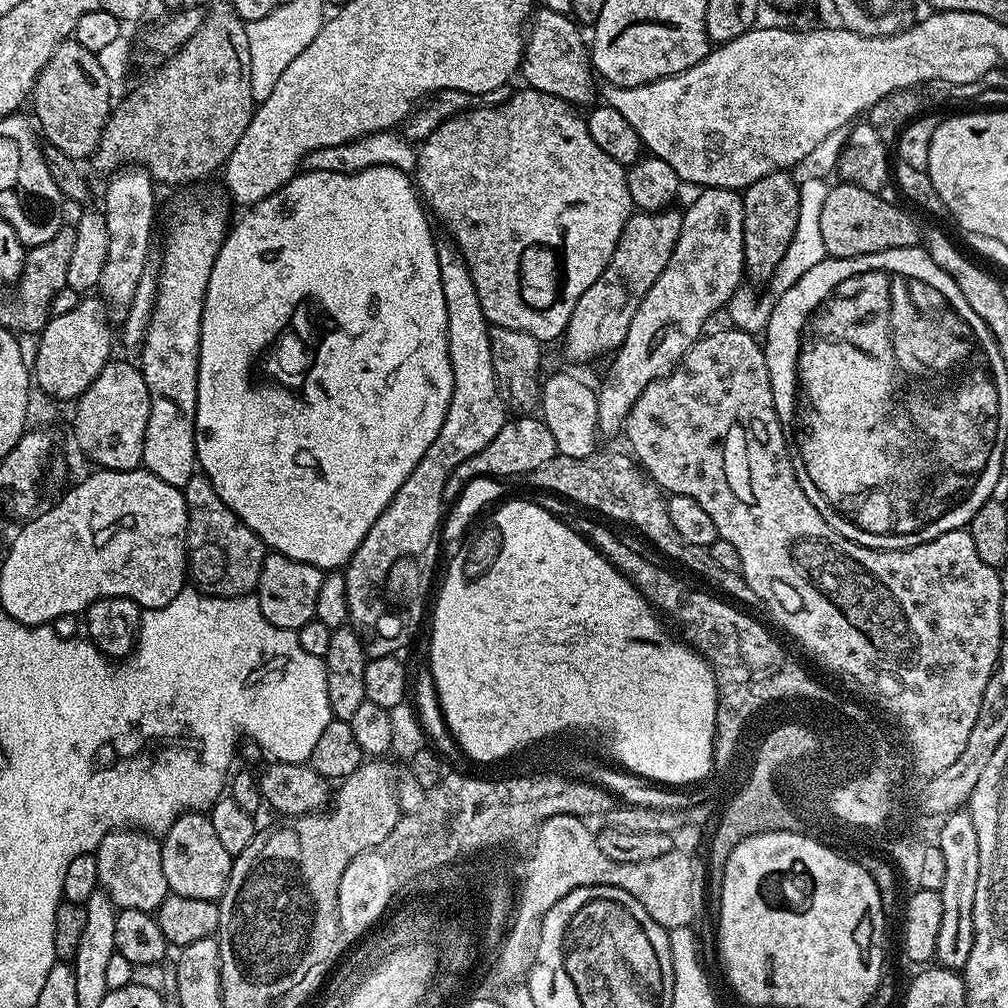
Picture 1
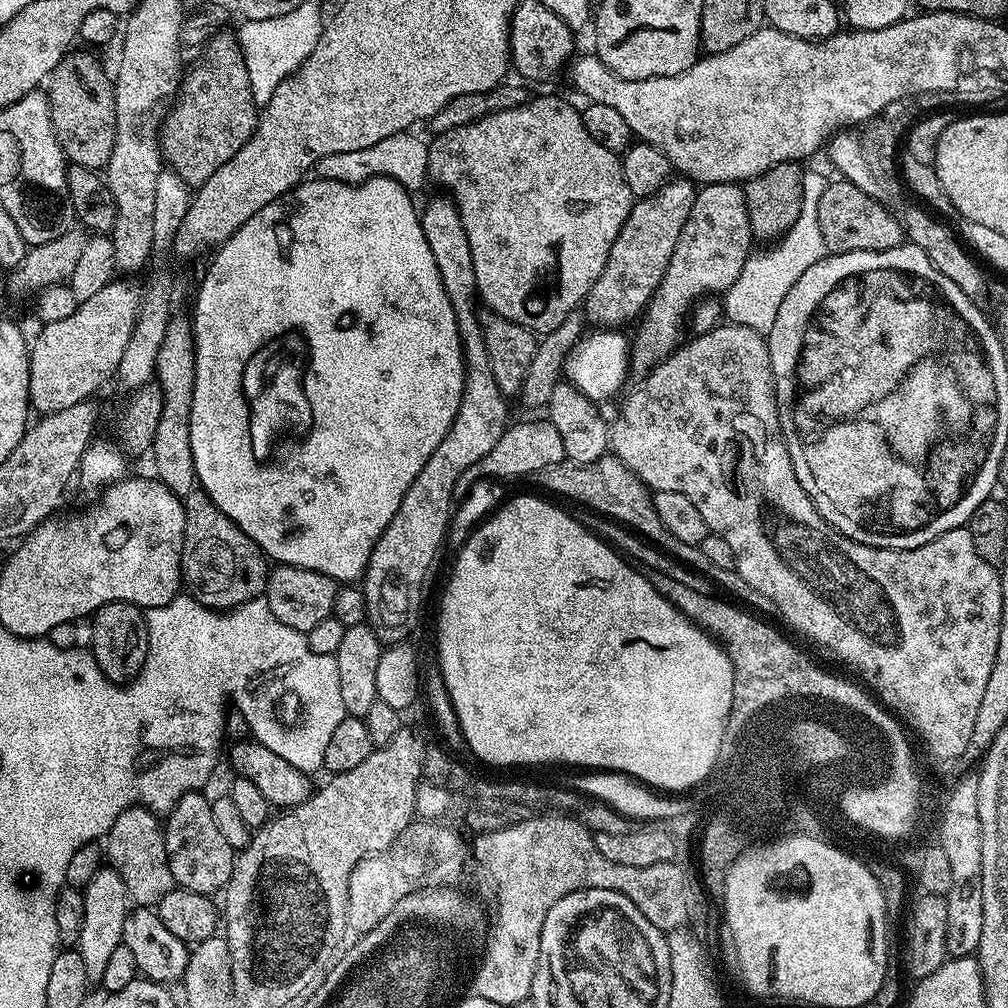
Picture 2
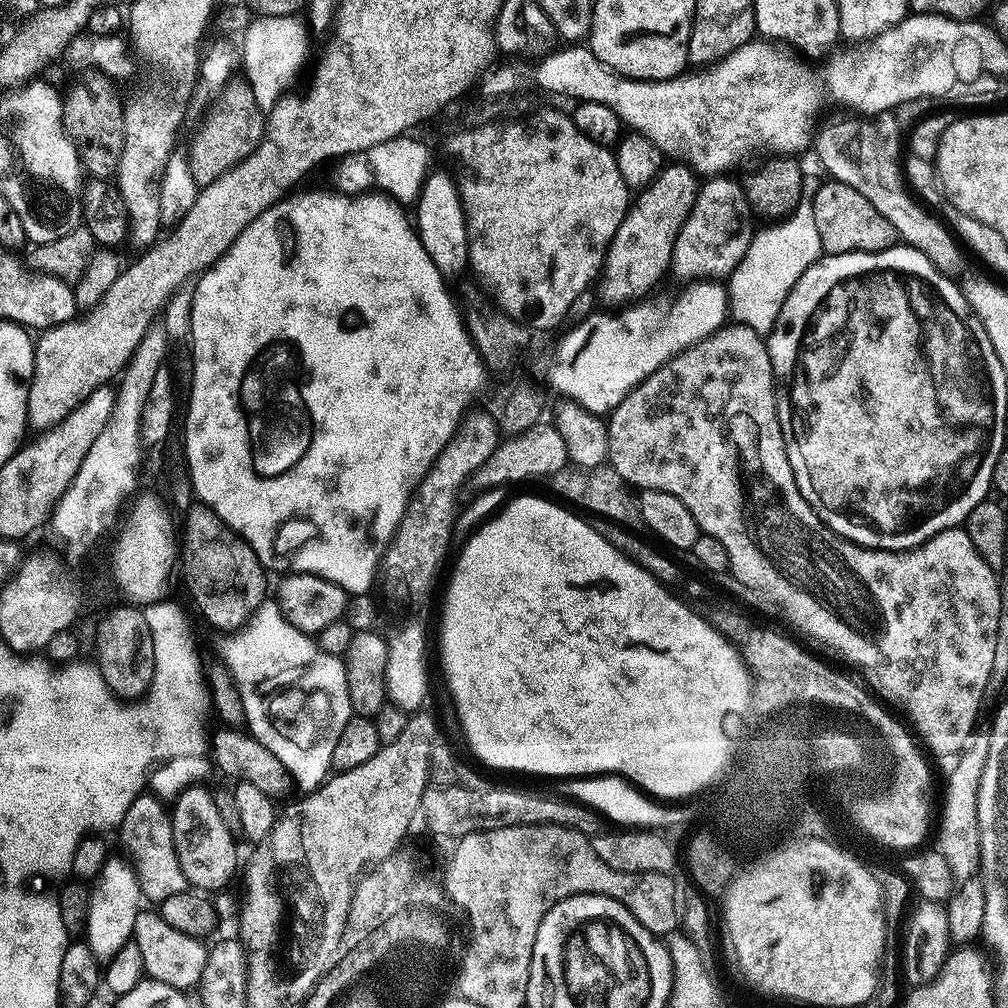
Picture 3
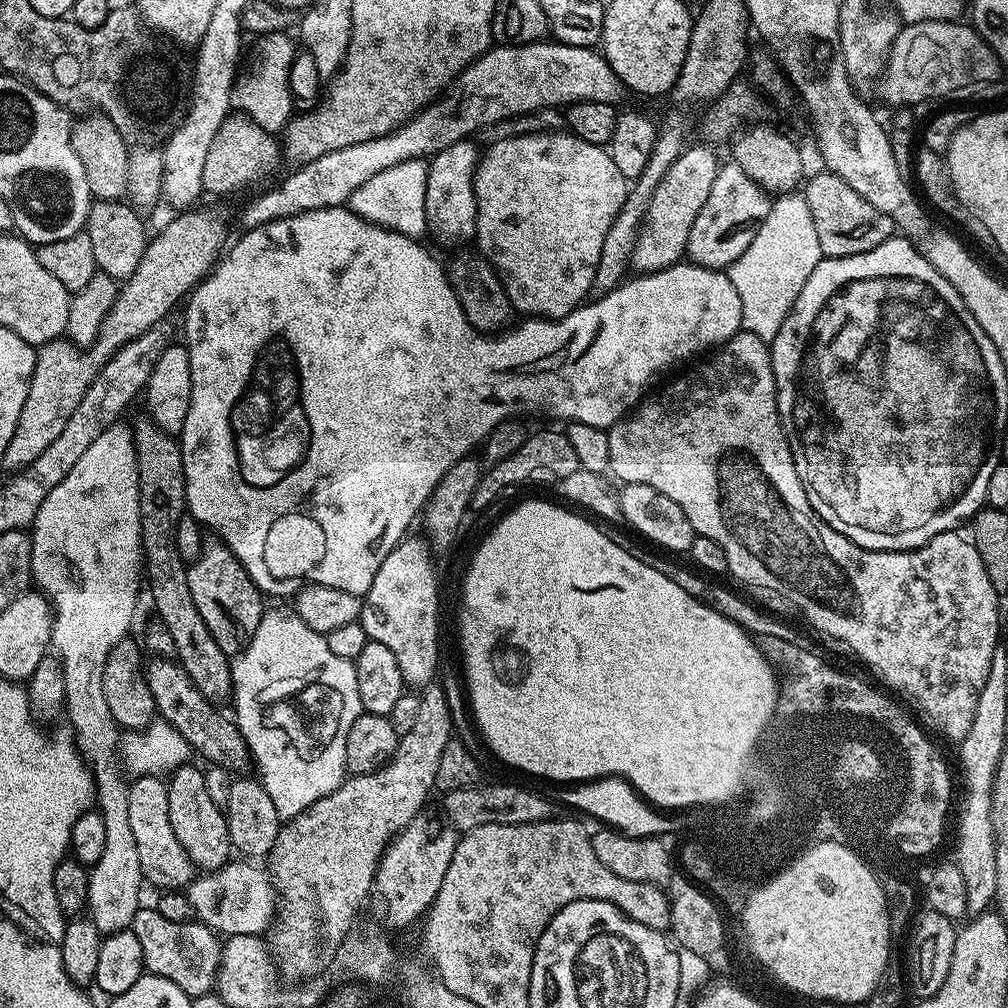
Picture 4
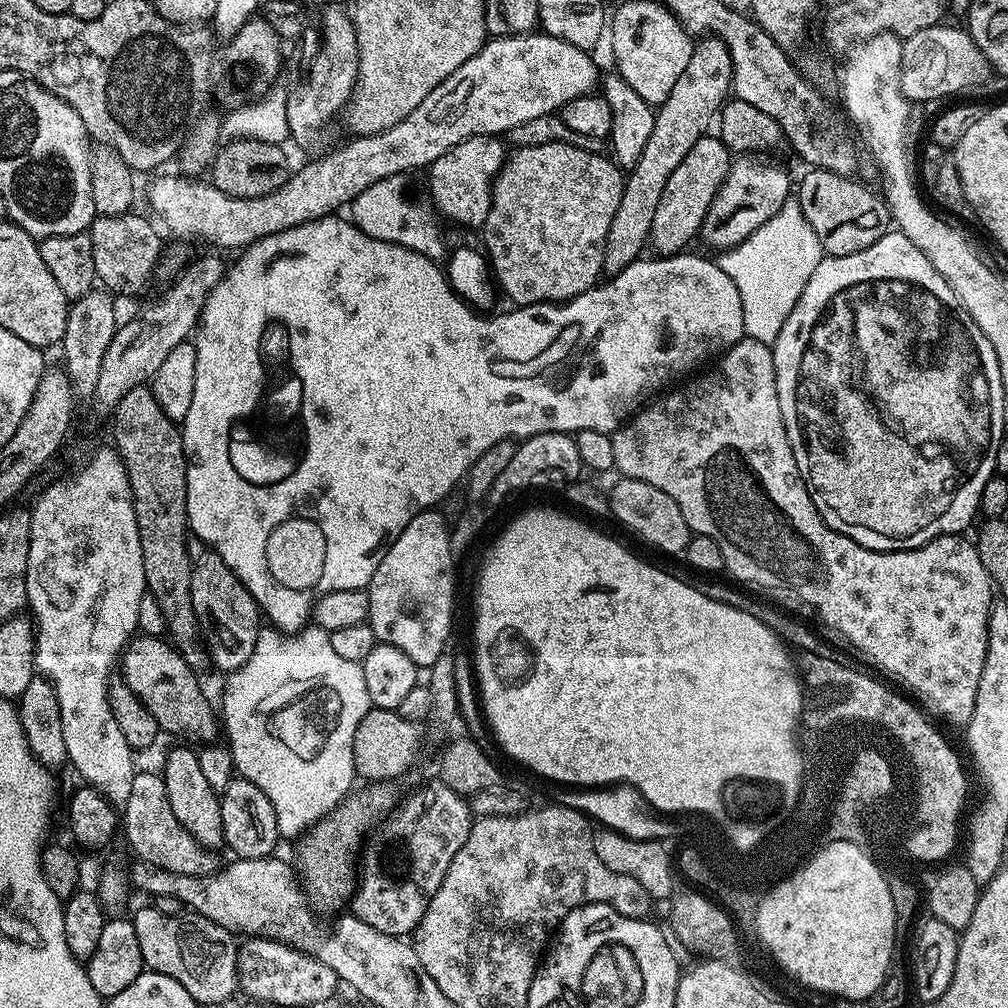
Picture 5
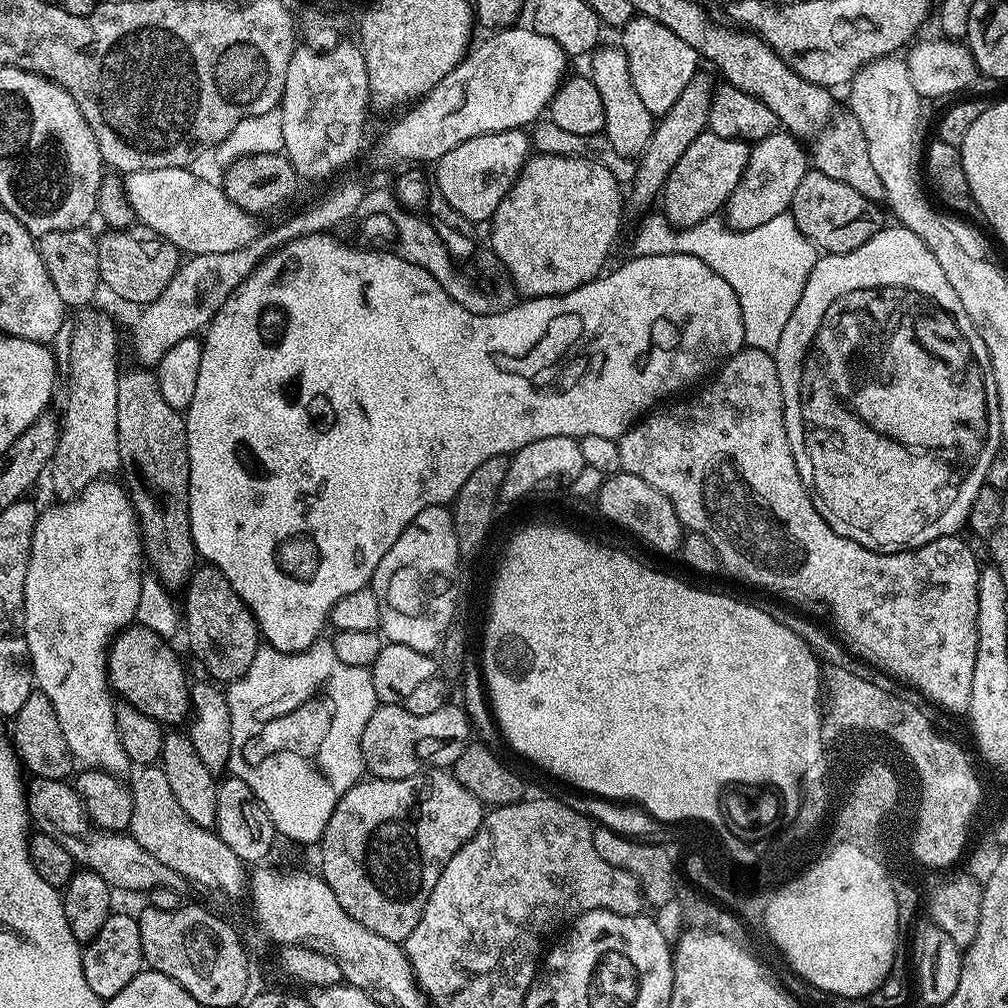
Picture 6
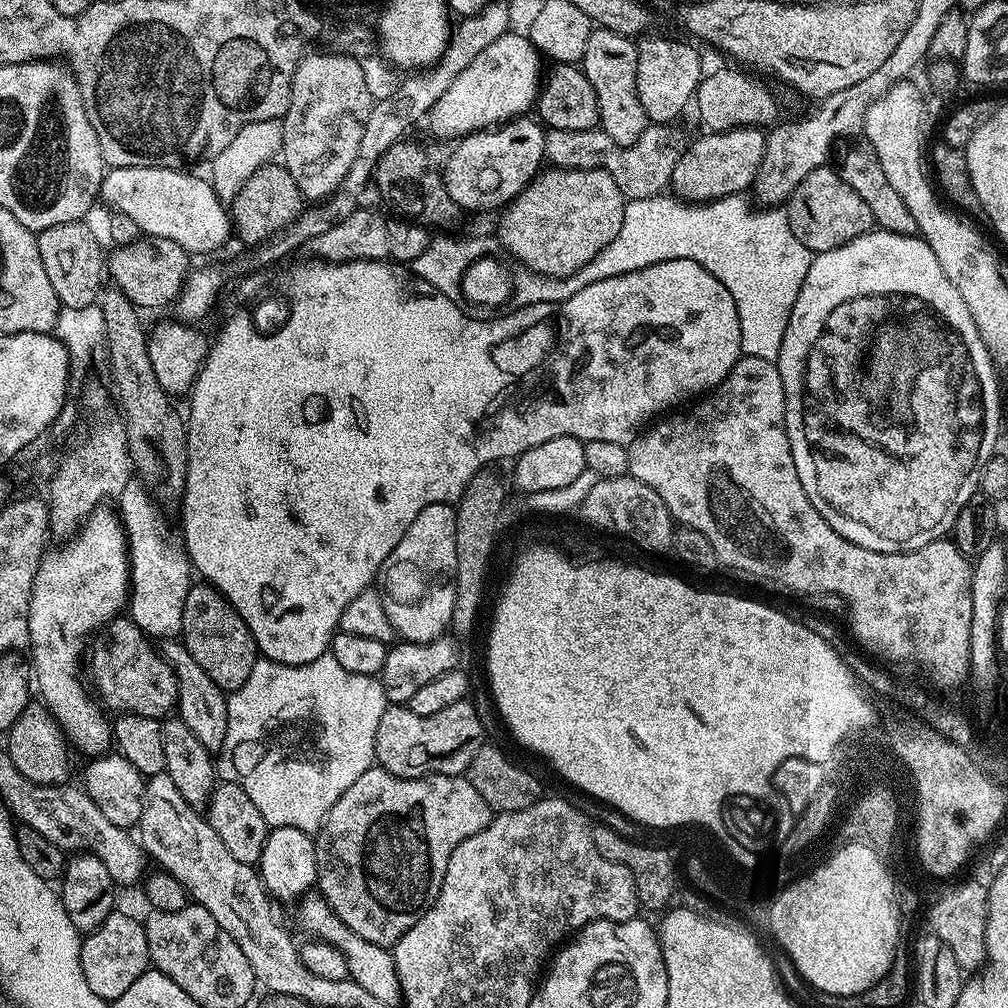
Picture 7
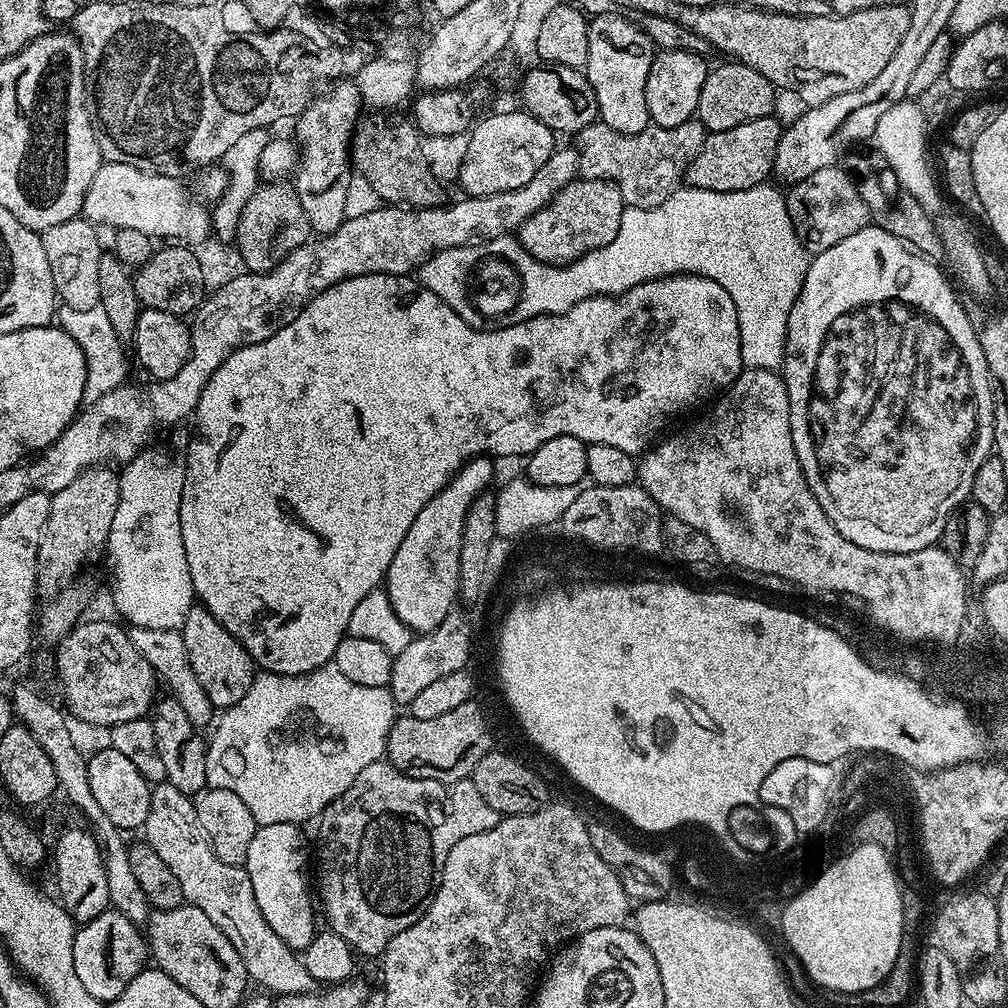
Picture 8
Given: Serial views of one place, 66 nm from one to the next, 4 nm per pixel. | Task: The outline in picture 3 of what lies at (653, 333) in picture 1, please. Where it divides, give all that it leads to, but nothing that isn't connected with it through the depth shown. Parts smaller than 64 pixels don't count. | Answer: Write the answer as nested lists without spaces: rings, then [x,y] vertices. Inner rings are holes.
[[[716,174],[701,183],[692,212],[674,244],[673,273],[688,276],[684,278],[727,278],[742,262],[754,235],[754,209],[744,192],[743,183],[730,177],[728,174]]]

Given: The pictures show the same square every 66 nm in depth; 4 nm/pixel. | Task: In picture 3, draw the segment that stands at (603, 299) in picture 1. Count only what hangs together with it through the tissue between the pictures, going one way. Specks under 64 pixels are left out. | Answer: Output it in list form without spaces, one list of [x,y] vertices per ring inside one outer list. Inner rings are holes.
[[[672,162],[660,169],[648,187],[639,189],[637,196],[640,197],[631,201],[622,226],[618,226],[614,234],[612,247],[608,249],[606,267],[602,272],[604,300],[635,301],[651,293],[651,288],[664,275],[669,275],[674,244],[692,212],[700,186],[701,181],[692,168],[683,162]]]

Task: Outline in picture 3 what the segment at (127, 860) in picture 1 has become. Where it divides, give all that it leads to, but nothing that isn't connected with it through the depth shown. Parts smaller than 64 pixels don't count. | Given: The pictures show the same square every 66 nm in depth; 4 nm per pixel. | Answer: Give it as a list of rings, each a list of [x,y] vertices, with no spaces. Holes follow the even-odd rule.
[[[141,794],[130,802],[124,820],[118,825],[118,833],[128,846],[130,863],[136,870],[140,890],[145,901],[159,902],[170,898],[170,894],[182,894],[189,891],[190,885],[182,866],[178,862],[178,854],[174,850],[174,834],[172,833],[172,817],[169,809],[164,808],[165,801],[155,794]]]

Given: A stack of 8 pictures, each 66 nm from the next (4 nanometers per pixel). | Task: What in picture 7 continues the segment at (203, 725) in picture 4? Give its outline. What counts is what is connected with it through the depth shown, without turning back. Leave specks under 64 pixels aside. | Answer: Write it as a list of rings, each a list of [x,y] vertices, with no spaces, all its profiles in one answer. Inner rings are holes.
[[[121,614],[117,616],[115,620],[111,620],[91,637],[90,656],[91,652],[92,661],[86,664],[87,671],[88,668],[92,671],[93,685],[91,684],[91,687],[94,692],[94,687],[96,687],[97,693],[95,692],[95,695],[98,697],[99,703],[109,713],[145,716],[146,718],[160,720],[167,717],[175,709],[176,699],[178,698],[178,682],[174,670],[164,661],[157,645],[149,637],[145,636],[144,631],[127,615]]]

